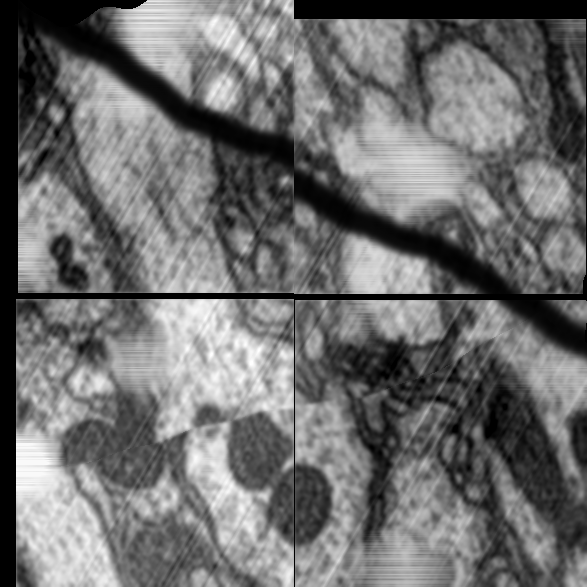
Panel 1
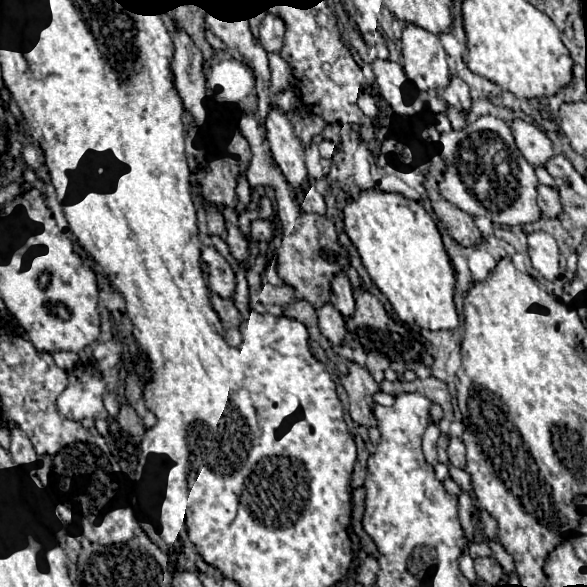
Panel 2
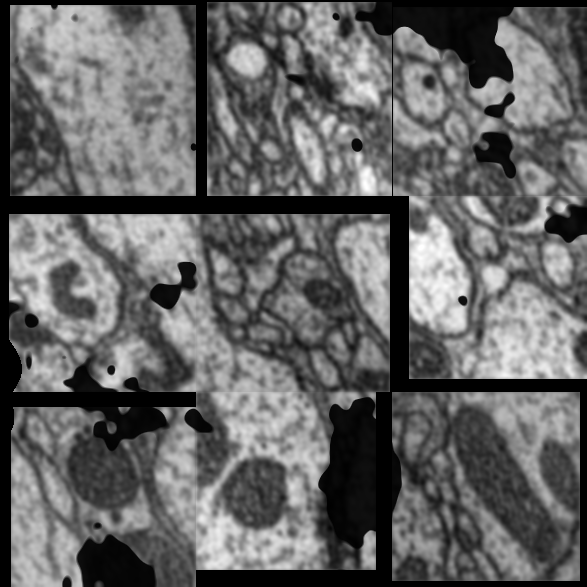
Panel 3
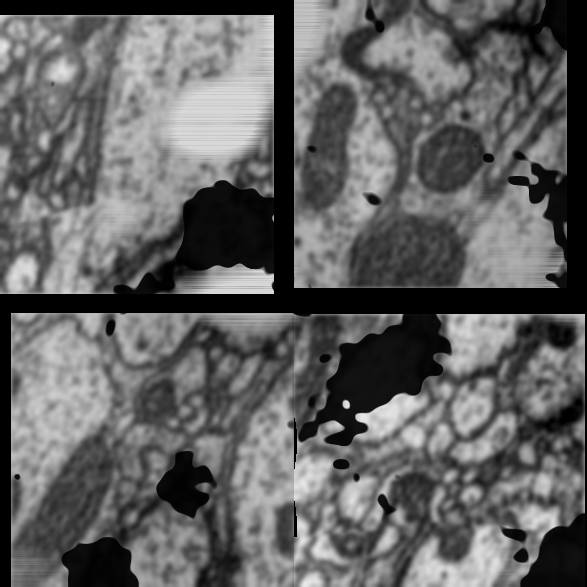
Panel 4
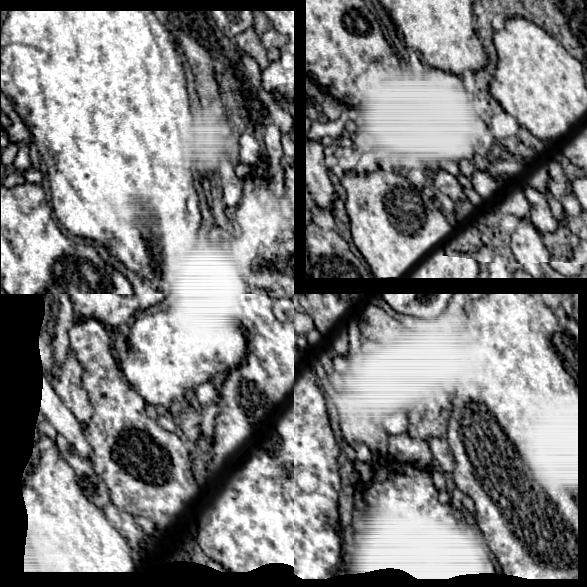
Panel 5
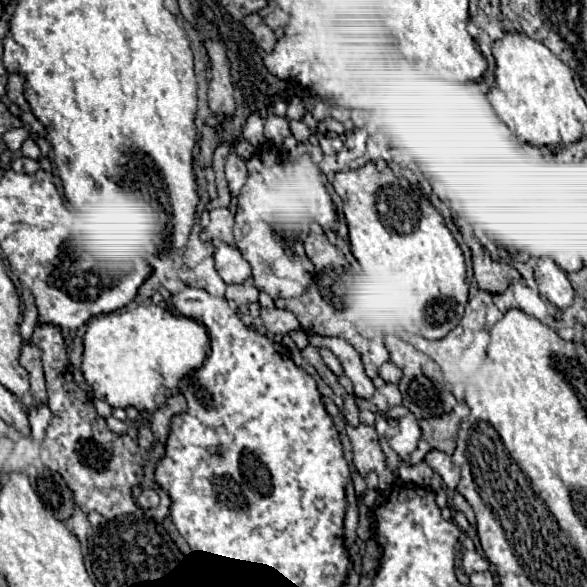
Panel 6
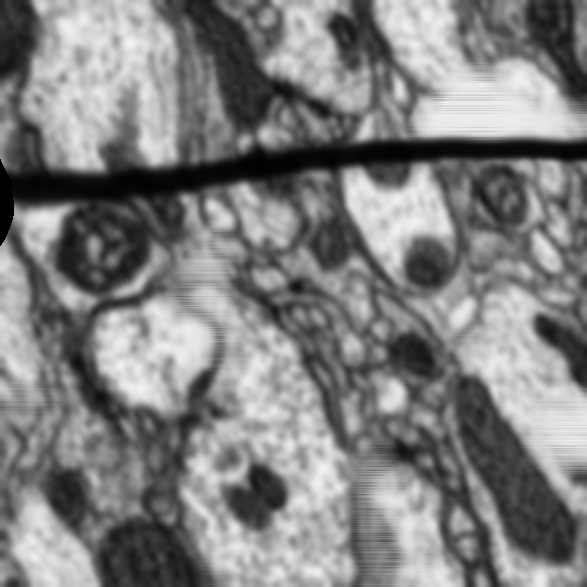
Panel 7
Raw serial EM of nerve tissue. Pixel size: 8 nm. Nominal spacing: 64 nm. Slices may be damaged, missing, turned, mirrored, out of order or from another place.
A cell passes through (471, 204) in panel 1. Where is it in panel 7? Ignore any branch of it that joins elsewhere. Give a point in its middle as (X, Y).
(553, 174)

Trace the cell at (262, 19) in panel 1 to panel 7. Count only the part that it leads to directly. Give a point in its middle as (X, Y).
(266, 18)

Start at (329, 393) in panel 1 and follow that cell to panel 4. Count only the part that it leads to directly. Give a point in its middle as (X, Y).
(209, 446)

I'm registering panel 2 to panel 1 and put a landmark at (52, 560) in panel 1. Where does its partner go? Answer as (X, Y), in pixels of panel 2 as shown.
(8, 586)

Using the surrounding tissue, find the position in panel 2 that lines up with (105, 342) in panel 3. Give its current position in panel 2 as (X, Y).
(89, 345)

